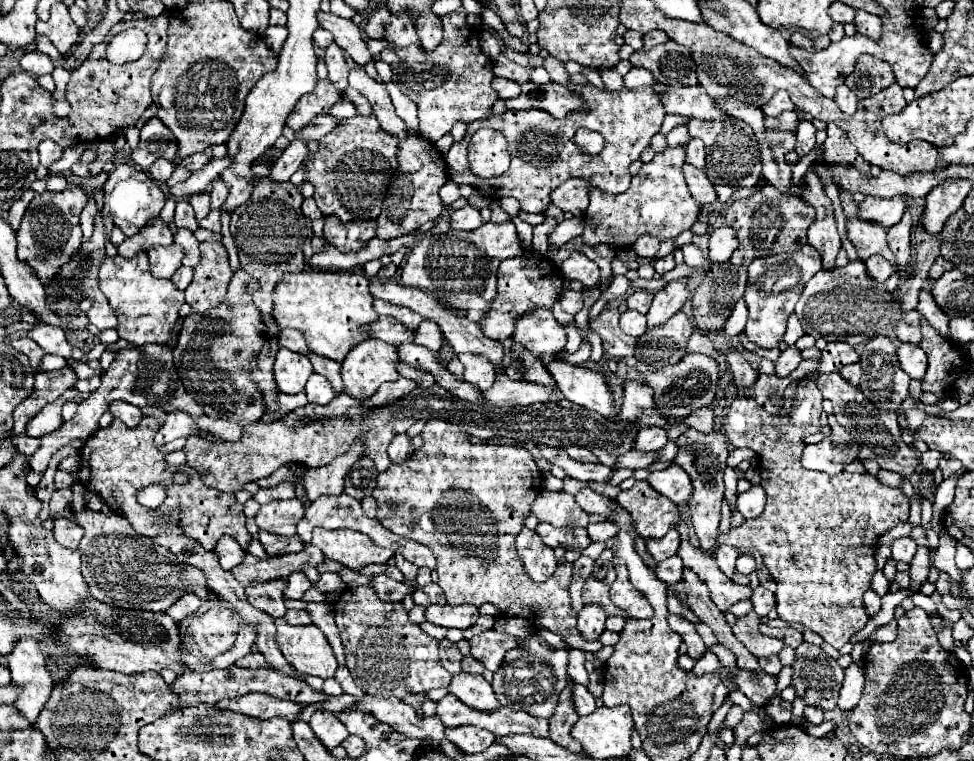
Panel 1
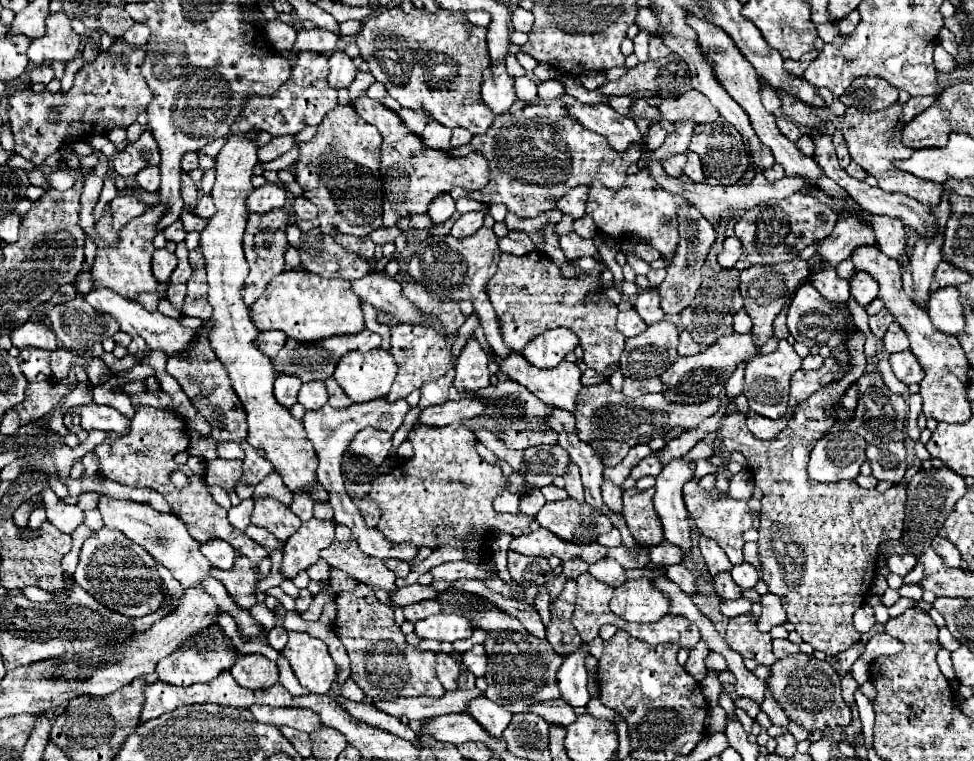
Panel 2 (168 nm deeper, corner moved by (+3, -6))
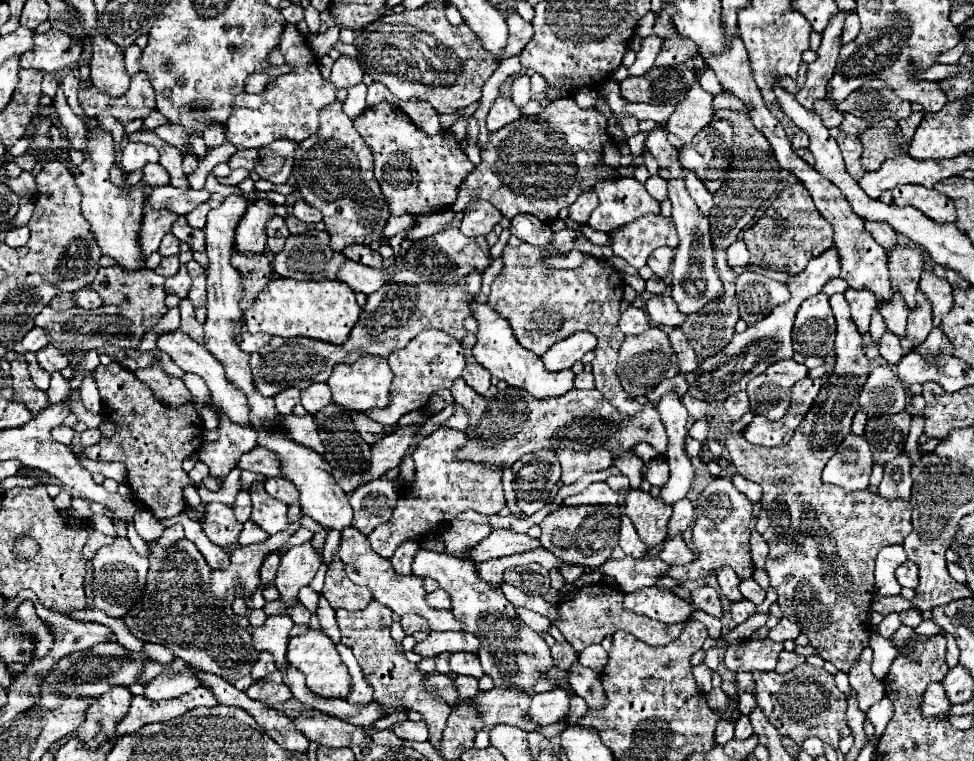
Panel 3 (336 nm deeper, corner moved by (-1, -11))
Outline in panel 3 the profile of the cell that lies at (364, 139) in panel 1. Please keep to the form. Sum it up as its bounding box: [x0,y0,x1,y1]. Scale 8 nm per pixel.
[294,104,390,252]

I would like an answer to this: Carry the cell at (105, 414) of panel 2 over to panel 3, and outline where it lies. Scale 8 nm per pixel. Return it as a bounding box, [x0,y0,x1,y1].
[74,428,102,446]

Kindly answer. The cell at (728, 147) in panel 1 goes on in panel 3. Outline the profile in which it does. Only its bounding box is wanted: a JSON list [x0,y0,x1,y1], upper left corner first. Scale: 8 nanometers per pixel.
[680,120,732,194]

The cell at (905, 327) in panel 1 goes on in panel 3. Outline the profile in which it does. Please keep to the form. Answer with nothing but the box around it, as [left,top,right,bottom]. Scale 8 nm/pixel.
[880,332,904,364]

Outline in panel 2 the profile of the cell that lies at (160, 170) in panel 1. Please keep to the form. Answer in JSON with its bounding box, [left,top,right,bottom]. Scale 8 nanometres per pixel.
[136,167,160,191]

